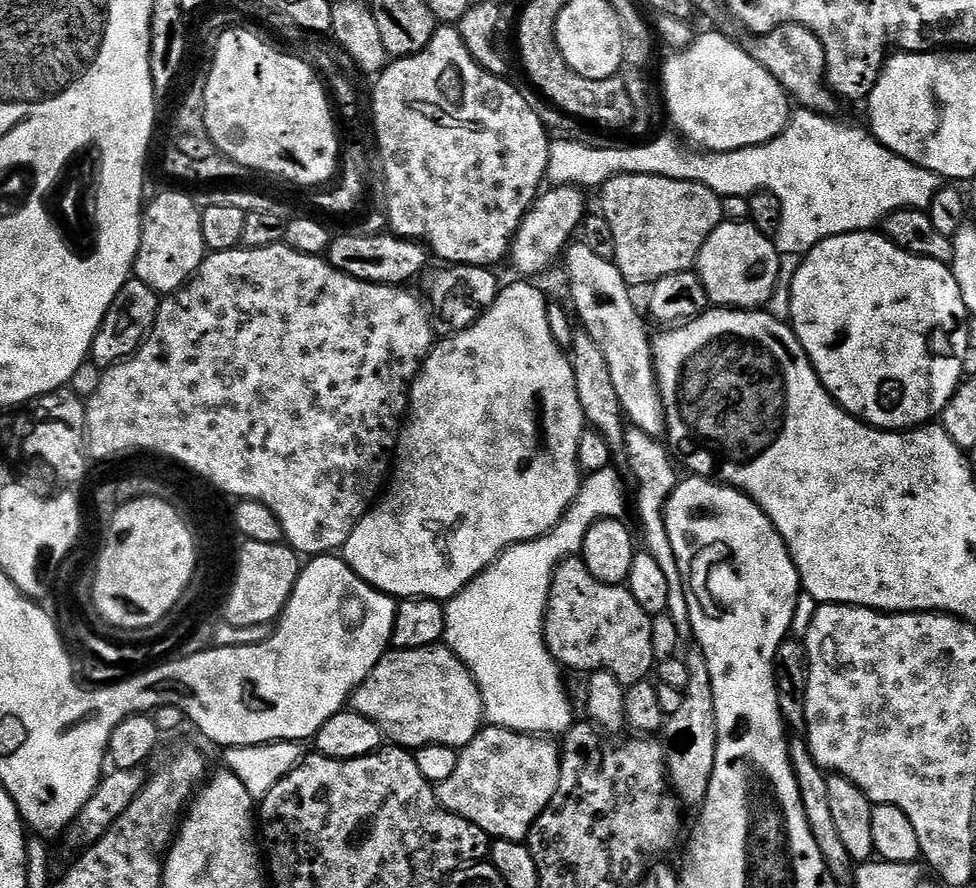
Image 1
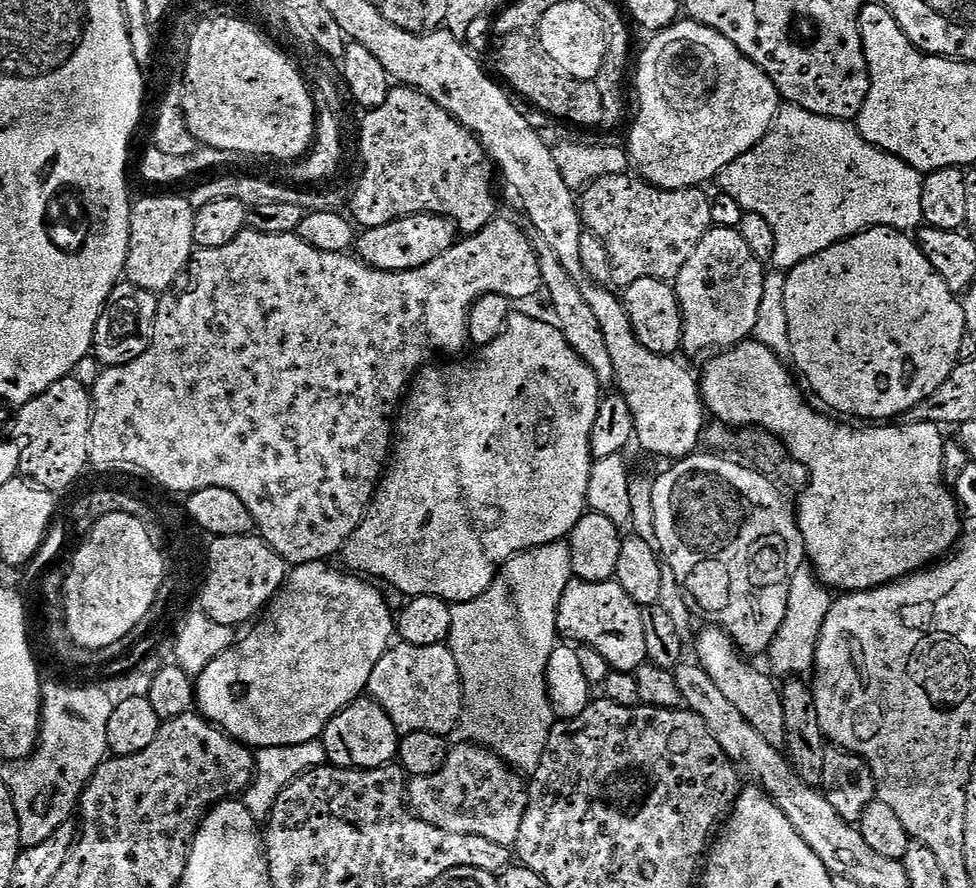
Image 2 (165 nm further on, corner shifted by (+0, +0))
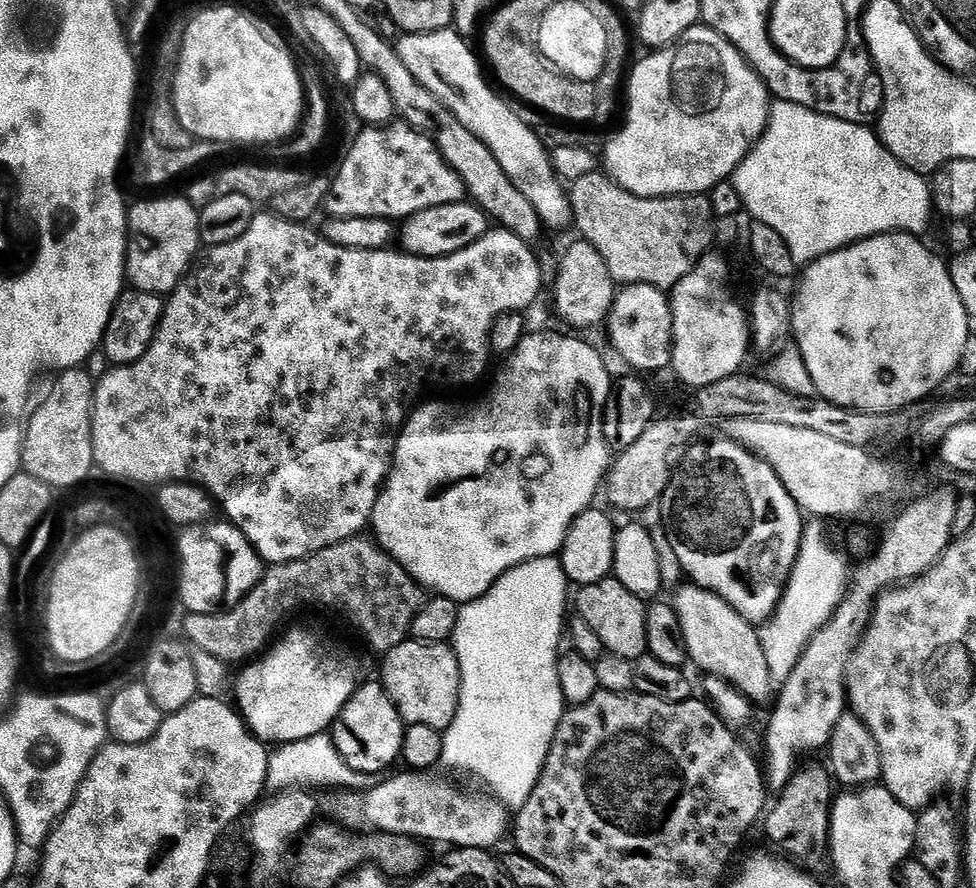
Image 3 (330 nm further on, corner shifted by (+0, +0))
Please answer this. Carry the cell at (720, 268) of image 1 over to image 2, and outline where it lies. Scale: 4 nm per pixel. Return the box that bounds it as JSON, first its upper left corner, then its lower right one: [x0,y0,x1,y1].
[674,228,765,353]

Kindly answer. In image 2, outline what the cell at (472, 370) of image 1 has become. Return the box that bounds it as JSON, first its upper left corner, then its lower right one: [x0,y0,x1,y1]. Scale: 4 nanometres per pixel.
[342,314,602,605]

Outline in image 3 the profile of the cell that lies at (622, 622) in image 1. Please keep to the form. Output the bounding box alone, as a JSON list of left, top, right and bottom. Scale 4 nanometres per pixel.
[574,578,648,662]

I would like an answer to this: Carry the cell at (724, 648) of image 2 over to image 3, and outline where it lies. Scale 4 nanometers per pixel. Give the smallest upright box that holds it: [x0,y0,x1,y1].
[670,582,774,700]

